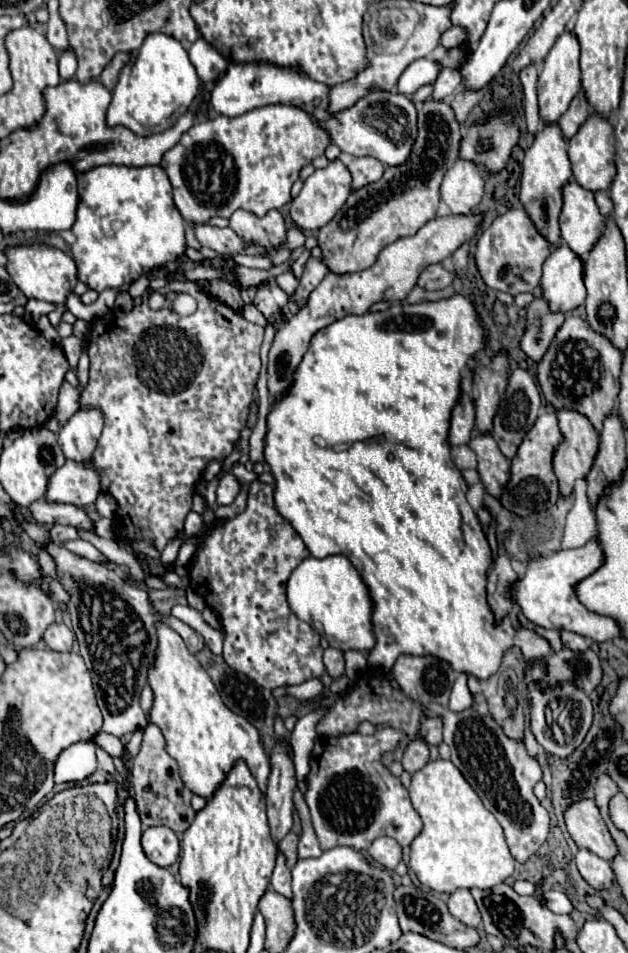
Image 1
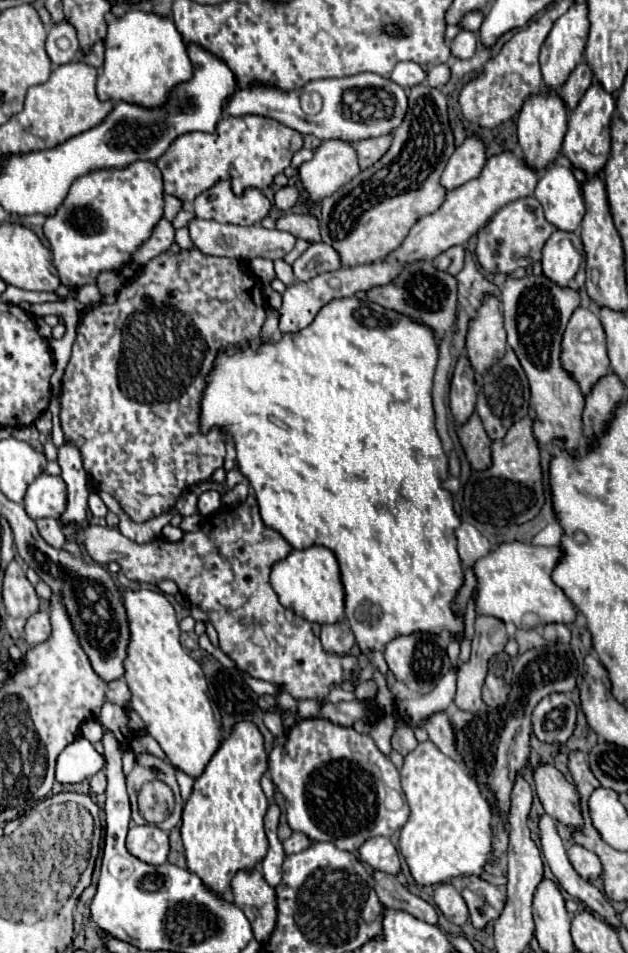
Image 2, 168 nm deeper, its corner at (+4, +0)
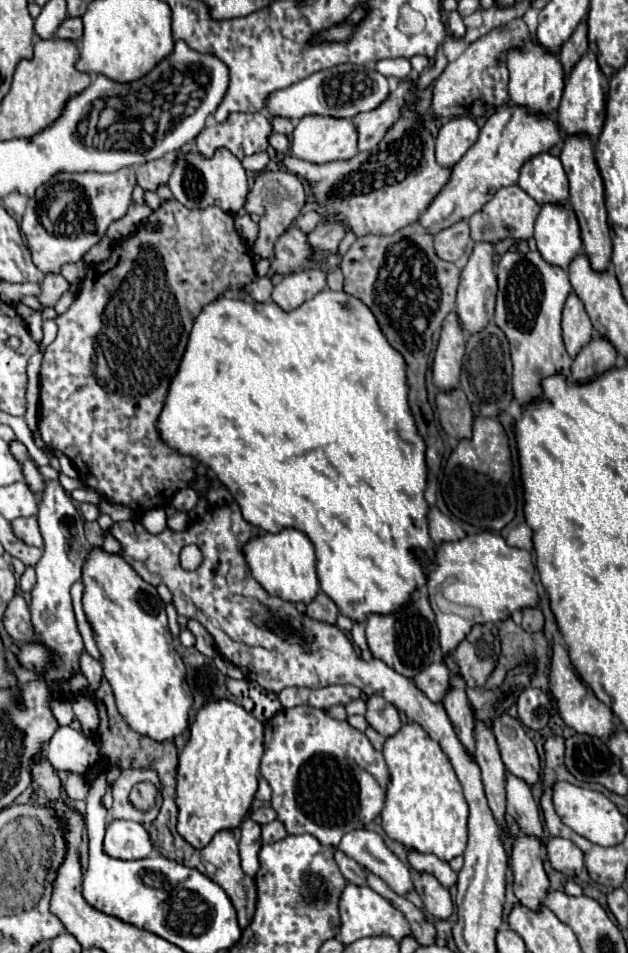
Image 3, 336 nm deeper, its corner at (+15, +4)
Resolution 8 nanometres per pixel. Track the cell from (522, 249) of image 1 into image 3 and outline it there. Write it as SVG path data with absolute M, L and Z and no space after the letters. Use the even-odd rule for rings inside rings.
M520 186L500 188L494 194L494 198L468 220L470 236L474 242L488 242L488 244L496 244L502 240L516 240L516 242L530 240L538 212L540 212L540 206Z

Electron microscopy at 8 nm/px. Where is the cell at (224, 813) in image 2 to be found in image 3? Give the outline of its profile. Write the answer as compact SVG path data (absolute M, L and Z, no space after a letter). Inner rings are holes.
M230 700L210 702L198 712L176 776L176 830L192 848L208 846L222 830L236 830L250 812L258 788L262 730L262 722Z

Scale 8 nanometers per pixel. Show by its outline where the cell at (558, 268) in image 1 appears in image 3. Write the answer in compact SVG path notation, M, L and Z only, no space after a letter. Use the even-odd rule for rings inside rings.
M568 204L542 206L536 218L534 240L540 256L548 264L568 270L568 264L582 252L580 228L574 210Z

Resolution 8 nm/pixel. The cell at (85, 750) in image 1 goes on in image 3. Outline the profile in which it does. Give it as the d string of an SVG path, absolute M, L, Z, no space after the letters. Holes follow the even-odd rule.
M60 726L46 748L46 758L56 772L84 774L100 762L100 748L96 748L96 740L82 732Z

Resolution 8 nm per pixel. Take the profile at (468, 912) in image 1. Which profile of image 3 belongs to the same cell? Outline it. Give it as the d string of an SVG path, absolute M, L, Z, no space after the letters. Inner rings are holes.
M418 872L412 876L414 888L420 894L426 912L432 918L448 920L454 914L454 902L450 898L450 892L428 872Z

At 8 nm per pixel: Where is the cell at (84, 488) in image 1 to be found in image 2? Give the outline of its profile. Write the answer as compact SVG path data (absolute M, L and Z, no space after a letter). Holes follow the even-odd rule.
M41 474L35 482L29 484L23 508L29 518L59 518L67 504L67 490L59 476Z

